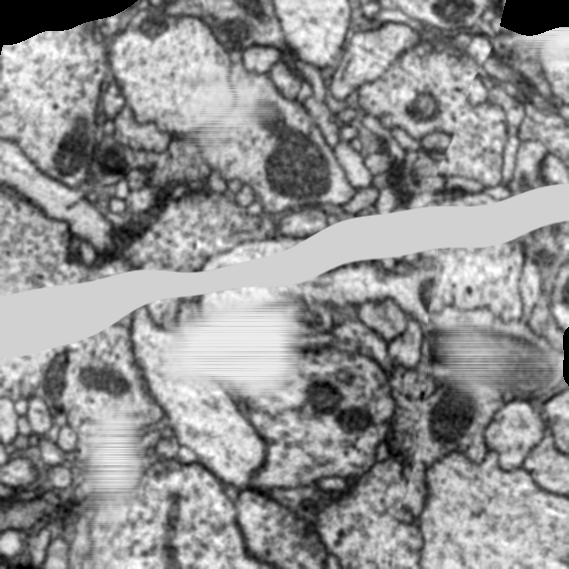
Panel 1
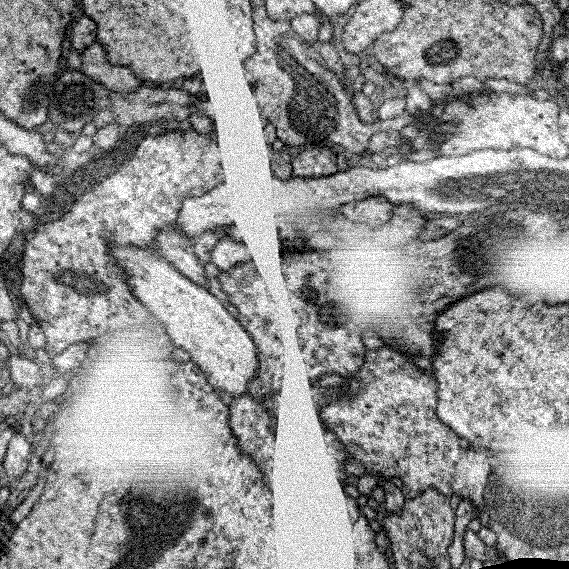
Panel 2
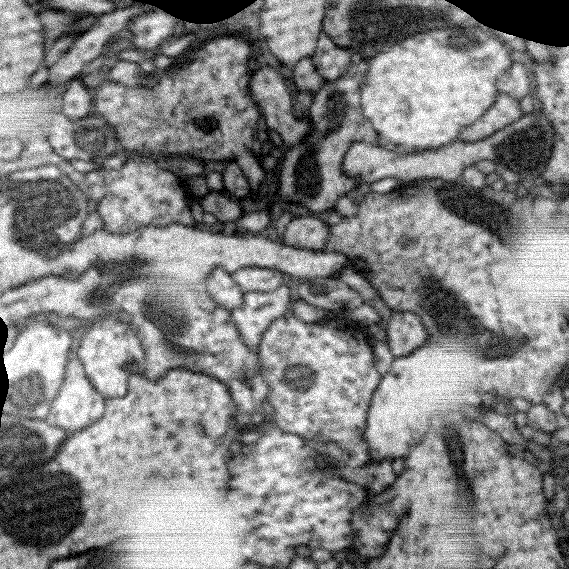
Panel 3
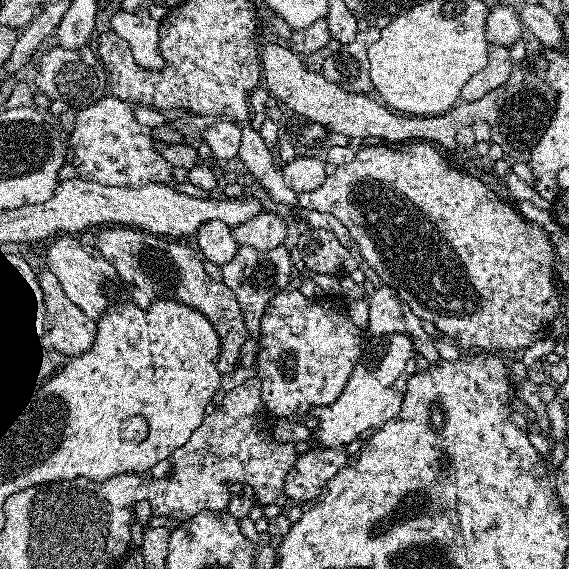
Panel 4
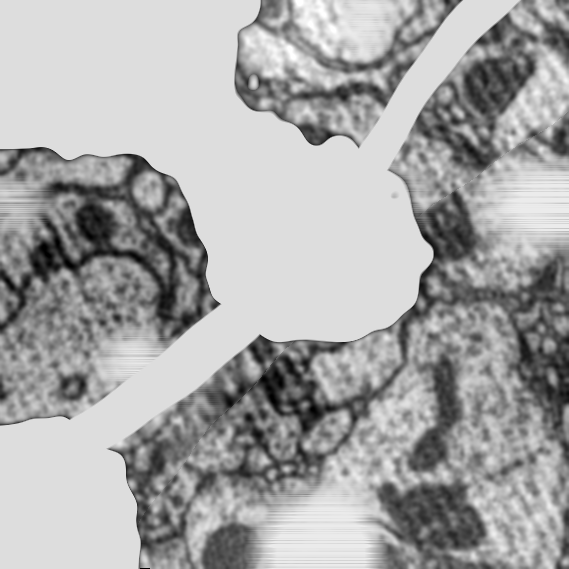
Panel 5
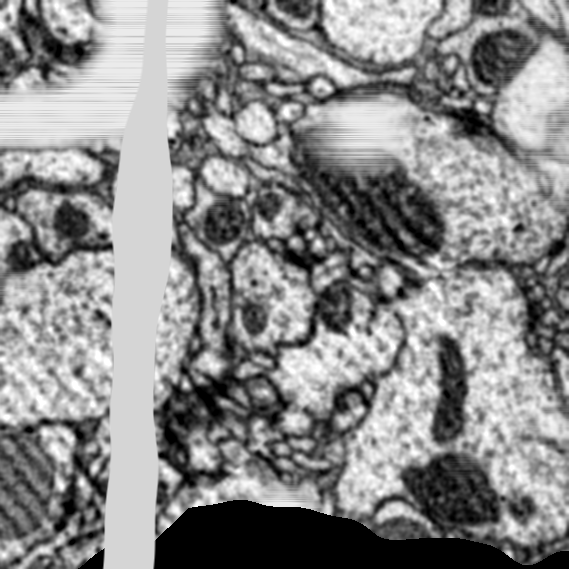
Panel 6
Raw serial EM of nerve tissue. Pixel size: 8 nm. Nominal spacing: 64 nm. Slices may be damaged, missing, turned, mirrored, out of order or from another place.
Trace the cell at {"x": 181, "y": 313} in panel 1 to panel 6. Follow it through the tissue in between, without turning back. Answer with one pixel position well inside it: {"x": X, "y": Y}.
{"x": 338, "y": 267}

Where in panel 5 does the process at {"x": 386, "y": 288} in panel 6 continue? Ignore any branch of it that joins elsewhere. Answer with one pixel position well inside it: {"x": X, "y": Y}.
{"x": 435, "y": 287}

